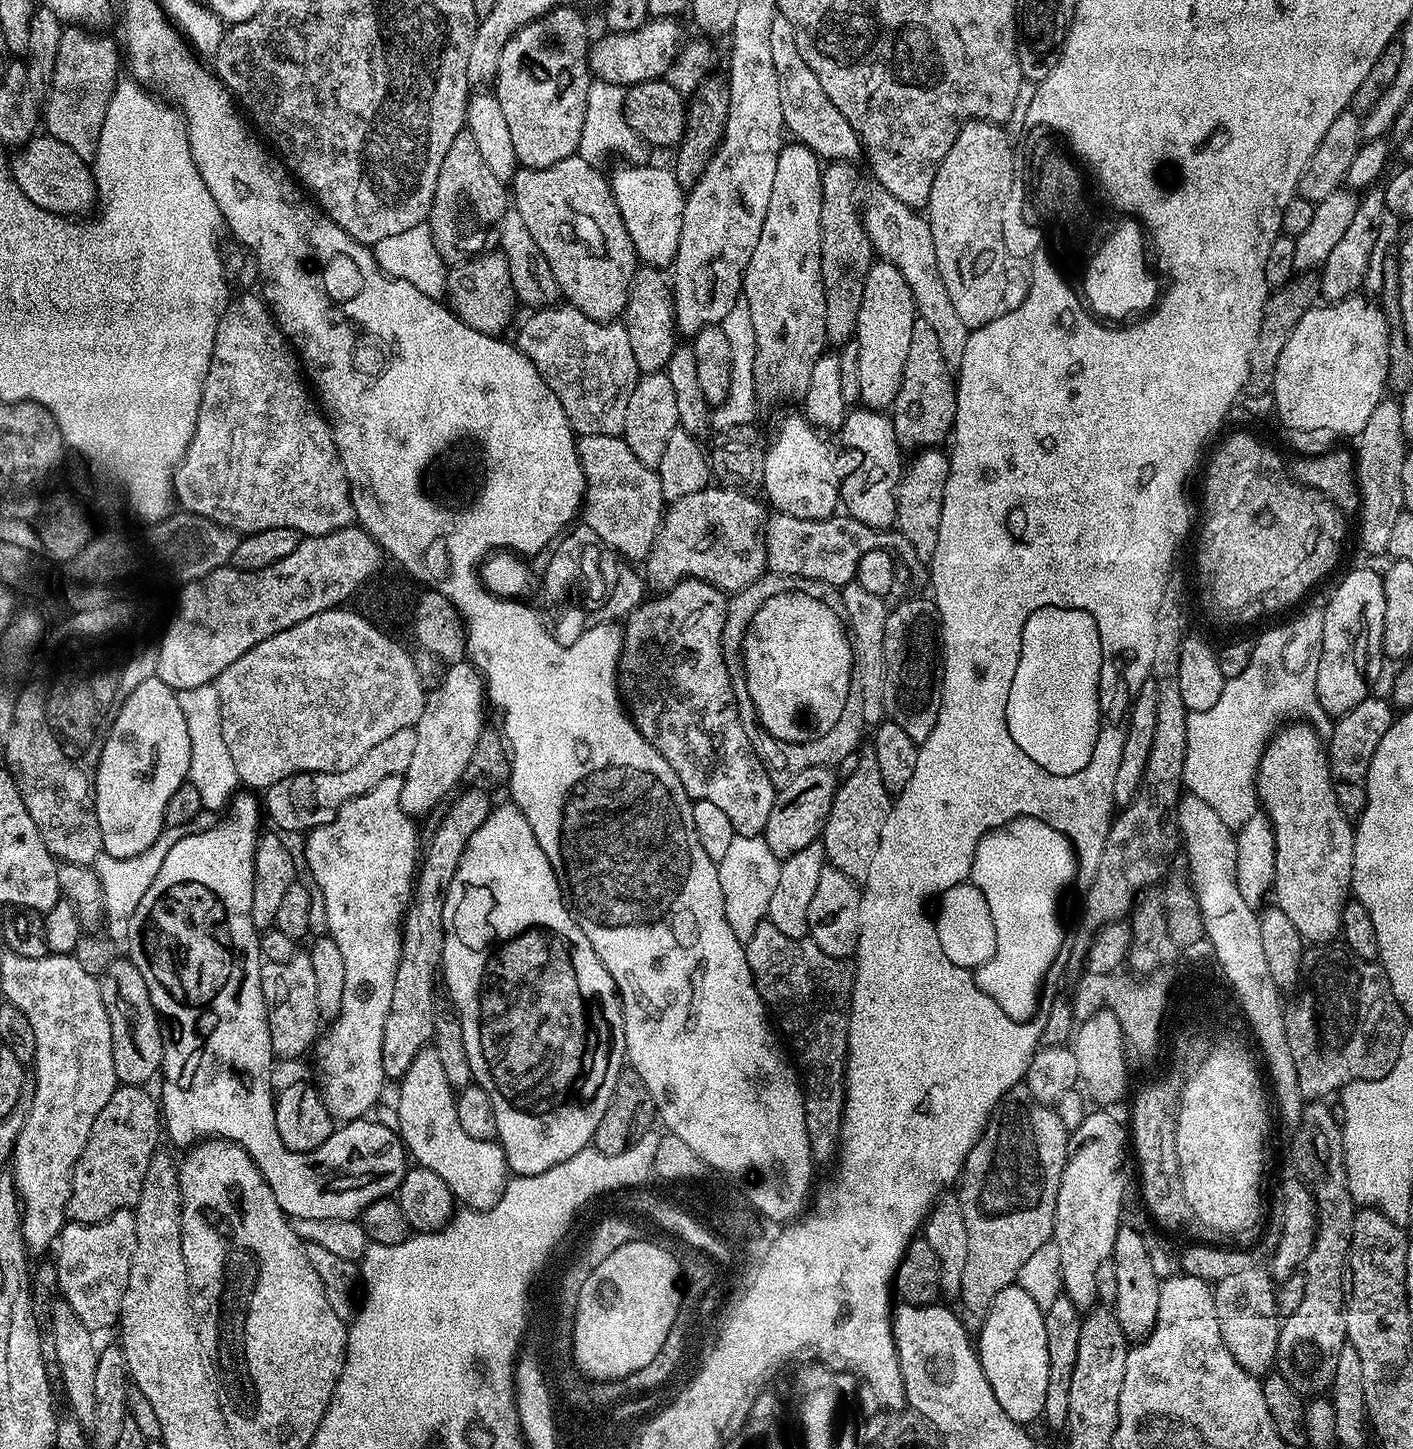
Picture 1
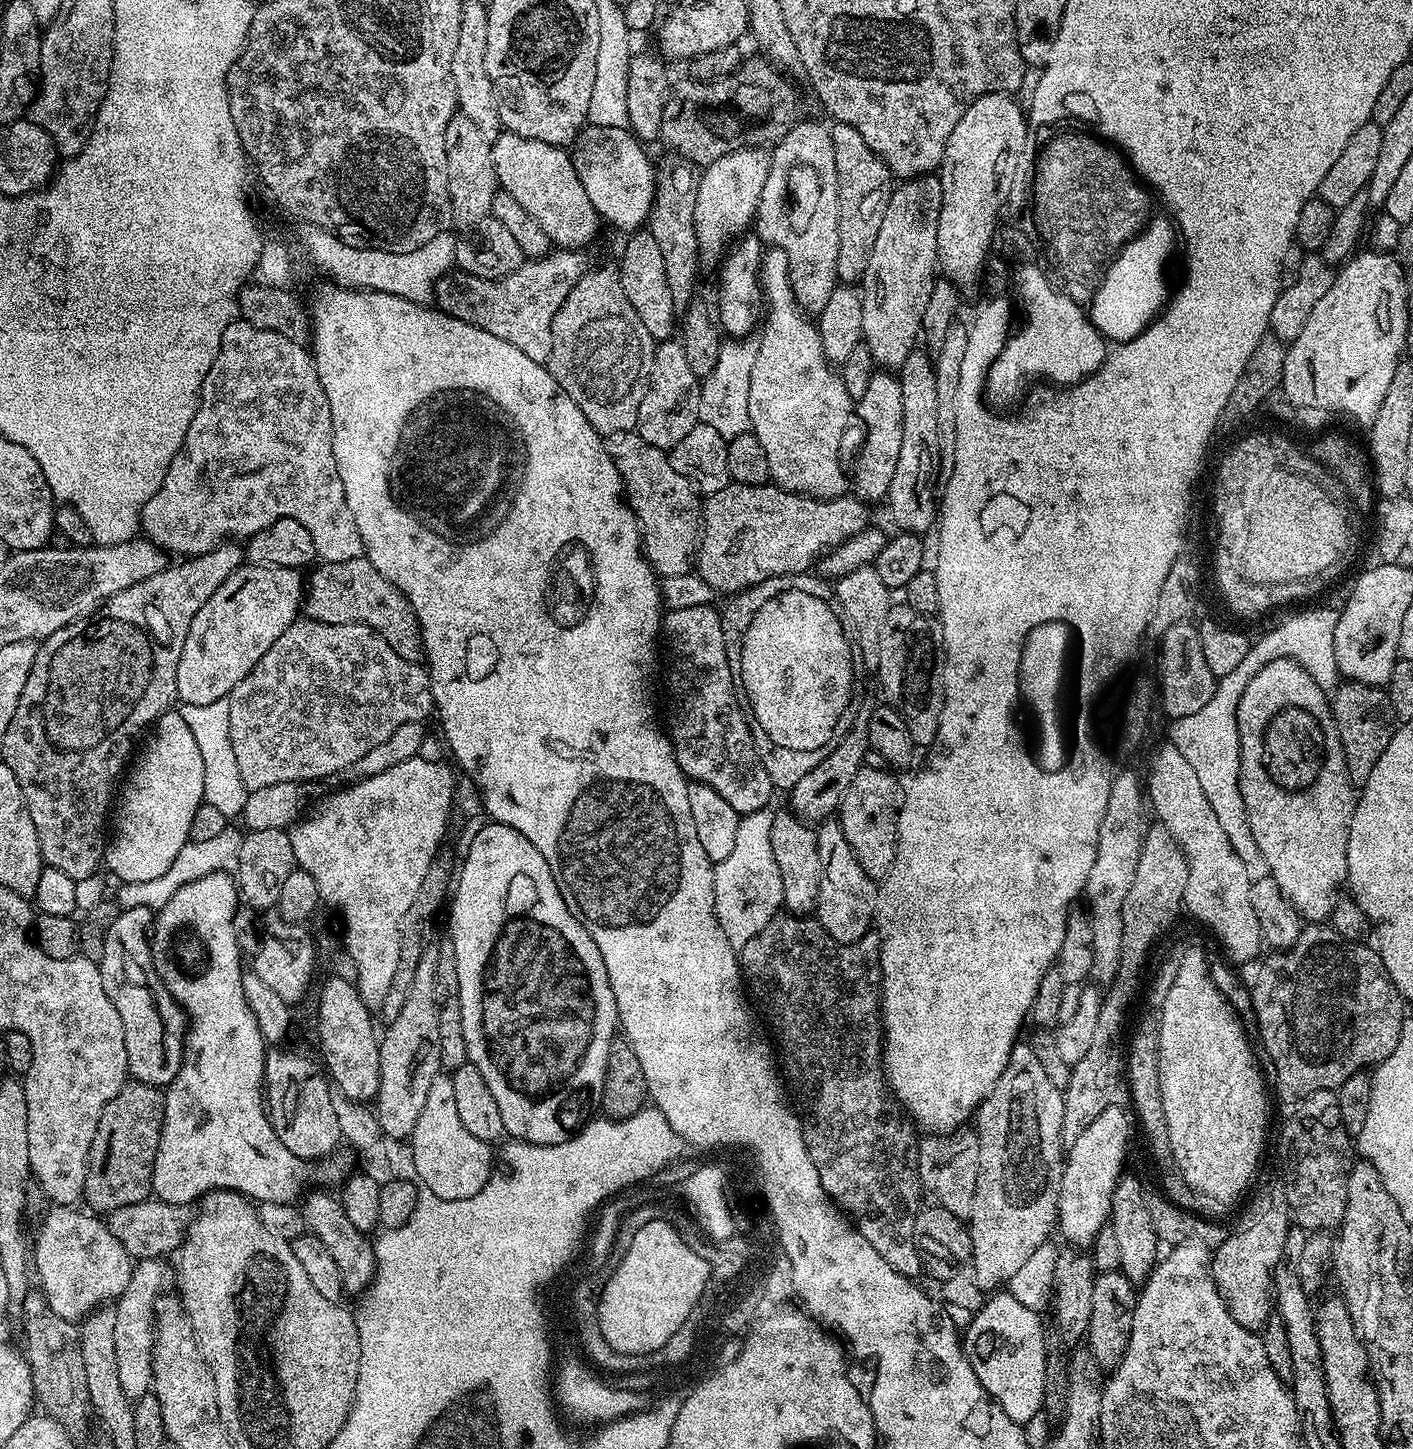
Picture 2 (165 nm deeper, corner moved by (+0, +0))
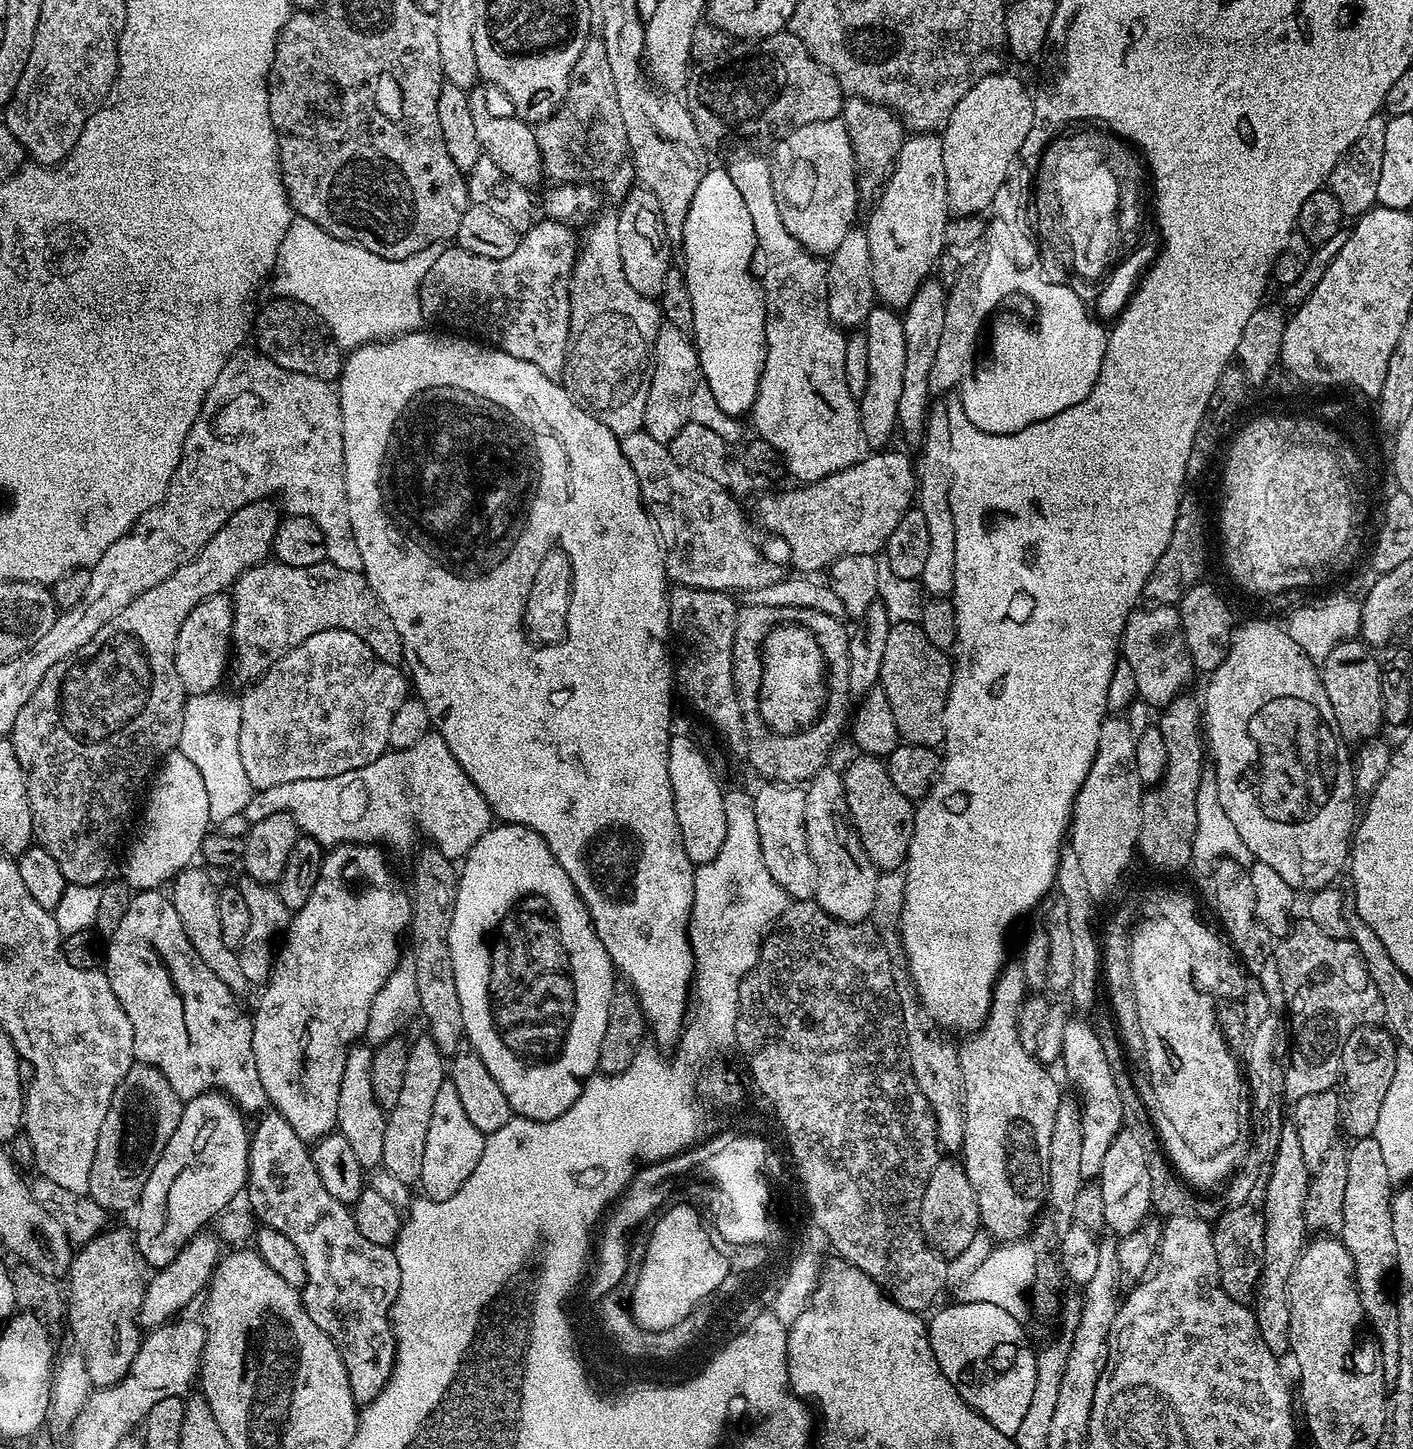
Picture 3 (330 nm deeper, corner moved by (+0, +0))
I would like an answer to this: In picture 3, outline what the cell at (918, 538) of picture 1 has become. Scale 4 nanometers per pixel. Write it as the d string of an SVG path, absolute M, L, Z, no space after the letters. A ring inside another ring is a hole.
M929 278L902 312L906 334L906 366L902 373L902 394L898 397L896 422L899 431L904 431L905 438L916 445L921 443L924 428L928 425L928 400L933 399L930 370L934 370L934 358L938 358L938 341L942 338L942 326L946 326L947 309L948 292L945 285L939 279Z

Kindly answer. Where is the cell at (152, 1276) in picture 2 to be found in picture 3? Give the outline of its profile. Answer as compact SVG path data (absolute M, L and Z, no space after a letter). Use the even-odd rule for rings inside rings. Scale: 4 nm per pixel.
M202 1230L191 1240L187 1246L177 1254L174 1262L170 1262L164 1268L153 1271L150 1279L144 1285L144 1297L140 1307L141 1329L151 1330L160 1328L169 1320L177 1319L180 1312L196 1295L207 1289L209 1280L222 1258L222 1241L215 1231Z

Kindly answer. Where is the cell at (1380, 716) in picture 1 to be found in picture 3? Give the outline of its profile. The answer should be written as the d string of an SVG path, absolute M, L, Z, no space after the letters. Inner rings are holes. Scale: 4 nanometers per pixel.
M1363 639L1341 640L1338 646L1322 662L1319 669L1320 681L1326 690L1326 698L1334 706L1334 718L1338 718L1338 730L1349 742L1367 742L1381 735L1380 728L1385 727L1382 710L1382 682L1380 681L1381 661L1376 661L1377 654Z

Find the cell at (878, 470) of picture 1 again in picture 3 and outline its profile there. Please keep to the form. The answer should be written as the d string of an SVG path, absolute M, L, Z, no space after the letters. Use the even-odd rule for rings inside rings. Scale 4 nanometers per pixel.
M874 306L868 321L862 325L866 338L866 351L870 378L866 378L866 394L858 402L860 409L860 434L869 449L880 450L897 431L898 397L902 394L902 373L906 366L906 334L903 319L895 311L883 306Z

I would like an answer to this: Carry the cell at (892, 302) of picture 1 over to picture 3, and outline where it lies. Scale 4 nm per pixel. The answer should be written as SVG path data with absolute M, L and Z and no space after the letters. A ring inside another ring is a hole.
M922 132L905 139L900 157L893 164L884 192L868 216L868 241L872 285L876 299L891 310L907 308L914 294L933 275L950 219L946 166L942 162L940 136Z

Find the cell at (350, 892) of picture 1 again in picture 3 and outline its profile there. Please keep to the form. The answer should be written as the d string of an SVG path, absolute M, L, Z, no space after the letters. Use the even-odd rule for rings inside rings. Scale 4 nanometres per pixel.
M429 730L418 742L414 742L414 746L389 750L384 755L379 756L374 762L370 762L358 770L346 770L346 774L338 774L334 778L302 778L302 782L281 782L278 786L266 786L265 788L253 791L250 802L243 813L250 822L255 822L262 818L270 818L270 814L274 814L275 812L288 812L290 818L294 818L294 822L299 826L303 835L314 838L328 850L335 848L337 844L354 843L387 846L389 849L392 847L396 852L404 852L415 842L416 835L419 832L425 832L432 839L429 841L453 862L467 856L468 851L478 842L478 838L482 838L482 834L486 834L494 824L492 808L486 802L486 798L478 790L478 786L474 786L474 782L470 782L466 770L462 770L462 766L458 764L458 758L454 758L454 754L450 754L450 746L446 746L444 739L435 730Z

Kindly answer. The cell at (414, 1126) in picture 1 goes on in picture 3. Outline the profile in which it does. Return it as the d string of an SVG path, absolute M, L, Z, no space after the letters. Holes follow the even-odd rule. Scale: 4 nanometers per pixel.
M446 1078L434 1098L434 1111L430 1114L430 1130L426 1133L426 1154L422 1154L422 1174L419 1187L424 1187L423 1195L430 1200L448 1200L474 1174L474 1166L482 1158L485 1133L470 1122L462 1101L458 1098L458 1090L454 1090L454 1082Z

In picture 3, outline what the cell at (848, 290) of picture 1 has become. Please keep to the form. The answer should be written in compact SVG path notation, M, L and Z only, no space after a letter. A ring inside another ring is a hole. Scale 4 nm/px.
M848 96L844 102L842 119L846 134L850 136L854 158L856 159L856 194L868 206L875 205L888 178L893 164L900 157L900 151L906 139L906 129L899 116L886 106L863 100L857 96Z

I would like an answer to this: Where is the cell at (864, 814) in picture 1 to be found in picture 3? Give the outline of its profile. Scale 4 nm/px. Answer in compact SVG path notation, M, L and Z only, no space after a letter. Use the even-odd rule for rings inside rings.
M863 754L857 755L857 757L857 760L848 769L843 769L842 772L844 778L844 797L846 798L846 806L850 810L852 824L856 827L856 833L866 850L866 854L870 858L870 862L877 870L880 872L894 872L903 869L908 858L908 851L910 850L910 838L914 834L916 809L913 801L907 800L896 789L894 782L890 782L888 765L883 759Z

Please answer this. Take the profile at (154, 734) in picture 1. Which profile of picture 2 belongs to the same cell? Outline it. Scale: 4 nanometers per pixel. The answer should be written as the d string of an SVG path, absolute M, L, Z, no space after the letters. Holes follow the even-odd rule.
M169 710L162 713L147 740L148 745L145 746L140 761L131 765L119 789L118 803L114 808L116 829L113 832L111 829L110 843L104 850L103 863L106 868L108 864L109 870L117 876L117 881L125 884L150 882L150 878L162 878L162 874L170 870L170 862L174 862L174 858L178 858L178 854L189 843L188 835L190 822L194 822L194 810L198 810L198 806L204 803L202 754L198 751L198 742L194 739L190 726L182 722L179 711Z

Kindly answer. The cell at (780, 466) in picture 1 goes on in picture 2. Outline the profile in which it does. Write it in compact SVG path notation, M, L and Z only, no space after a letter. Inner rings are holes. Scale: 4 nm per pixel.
M763 249L759 278L767 308L759 329L754 370L750 370L750 422L766 450L769 477L779 487L816 500L833 500L850 488L840 465L840 443L848 432L848 419L853 419L854 402L822 350L819 327L794 298L786 250Z

